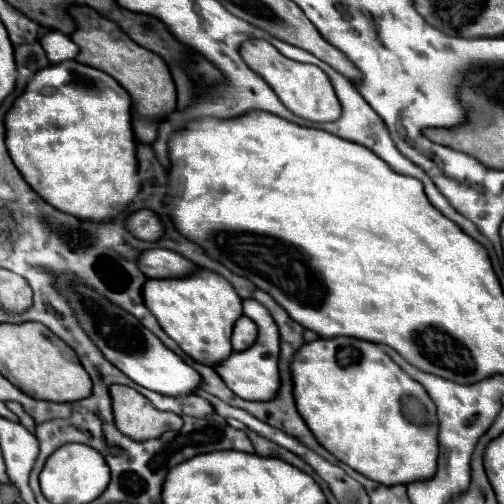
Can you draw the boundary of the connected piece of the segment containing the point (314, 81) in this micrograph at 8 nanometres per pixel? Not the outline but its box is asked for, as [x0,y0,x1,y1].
[241,40,341,122]

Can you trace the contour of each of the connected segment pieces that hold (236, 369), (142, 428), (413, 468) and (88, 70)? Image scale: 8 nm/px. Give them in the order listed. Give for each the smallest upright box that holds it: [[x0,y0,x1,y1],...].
[[215,298,279,400],[109,384,183,440],[293,338,437,484],[5,60,137,220]]

